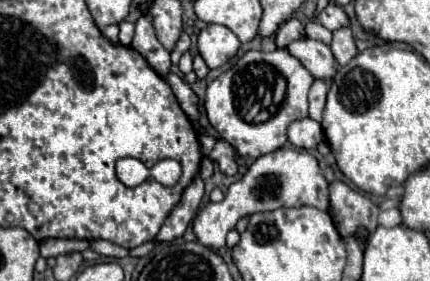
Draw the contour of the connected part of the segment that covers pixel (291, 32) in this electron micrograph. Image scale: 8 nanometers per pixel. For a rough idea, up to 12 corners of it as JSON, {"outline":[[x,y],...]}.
{"outline":[[289,18],[277,32],[277,48],[305,38],[303,24]]}

